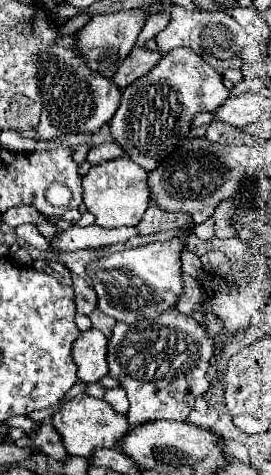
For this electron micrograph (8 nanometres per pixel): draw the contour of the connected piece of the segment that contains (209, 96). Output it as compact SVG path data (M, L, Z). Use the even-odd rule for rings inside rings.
M174 48L148 76L138 78L138 82L132 82L130 88L122 92L120 108L110 122L110 134L130 160L140 164L146 172L156 170L164 158L170 158L174 140L188 136L194 116L200 112L216 112L222 102L226 102L228 94L222 76L198 54L186 48Z

